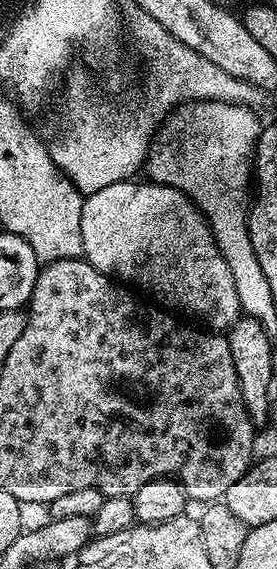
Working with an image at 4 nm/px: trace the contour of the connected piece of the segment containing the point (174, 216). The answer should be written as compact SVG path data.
M150 180L139 181L109 184L109 188L101 188L101 192L93 192L84 197L81 208L83 257L89 264L93 264L95 270L110 274L120 283L140 286L141 289L156 294L164 307L175 312L184 310L185 313L200 318L203 321L200 323L212 331L230 330L232 324L241 317L239 297L237 288L233 285L233 272L229 272L229 264L225 264L225 256L221 256L206 218L176 186L164 186L162 182Z

